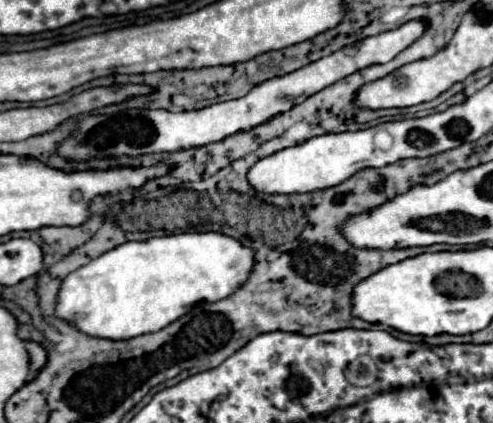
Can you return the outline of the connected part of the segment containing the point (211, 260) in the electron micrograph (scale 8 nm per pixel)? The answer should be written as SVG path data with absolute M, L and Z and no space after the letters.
M215 231L129 241L79 267L63 281L57 317L91 337L131 339L155 333L201 301L215 303L233 295L249 279L253 259L251 247Z

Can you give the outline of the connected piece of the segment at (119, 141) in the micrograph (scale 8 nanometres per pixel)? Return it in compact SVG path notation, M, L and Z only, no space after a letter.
M411 19L403 23L401 27L393 31L379 33L375 37L363 39L361 43L343 47L341 51L335 51L333 55L327 55L319 61L313 61L289 75L267 79L265 83L259 83L253 87L245 97L209 105L205 109L197 111L183 111L183 113L171 113L171 111L151 111L151 109L127 109L115 115L89 115L85 121L81 121L79 129L71 133L69 139L65 139L59 147L59 155L73 159L73 161L85 161L91 157L119 157L119 155L143 155L143 153L165 153L165 151L177 151L177 149L189 149L189 147L201 147L207 143L221 141L227 135L233 135L237 131L251 129L255 125L261 125L269 121L271 117L289 111L291 107L303 103L307 97L315 95L317 91L333 85L335 81L361 71L371 65L389 63L395 59L405 47L413 45L421 35L425 33L425 23L421 19Z

